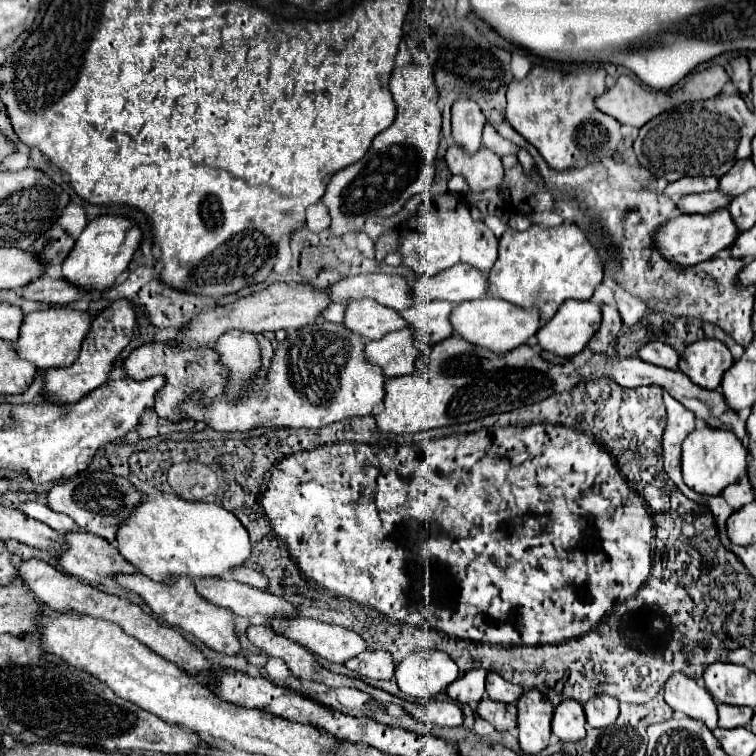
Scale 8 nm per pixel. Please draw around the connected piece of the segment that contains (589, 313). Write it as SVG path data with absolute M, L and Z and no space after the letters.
M567 300L557 314L537 332L541 350L575 356L579 354L601 326L601 306L585 300Z

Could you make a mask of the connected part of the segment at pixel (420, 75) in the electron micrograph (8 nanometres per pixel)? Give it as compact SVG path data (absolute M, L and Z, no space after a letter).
M411 62L393 70L389 88L397 104L395 122L373 138L371 148L359 162L335 172L327 184L323 202L329 208L331 232L335 236L363 230L367 216L397 214L411 196L421 194L433 182L433 162L441 134L441 112L437 106L439 92L433 74L429 66Z

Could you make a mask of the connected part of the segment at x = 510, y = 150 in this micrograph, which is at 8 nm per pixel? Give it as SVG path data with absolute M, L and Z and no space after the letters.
M487 122L485 128L483 128L483 144L485 144L489 150L493 150L495 154L499 154L499 156L515 154L515 152L519 150L513 142L509 142L509 140L505 140L501 134L497 134L497 130L491 126L491 122Z

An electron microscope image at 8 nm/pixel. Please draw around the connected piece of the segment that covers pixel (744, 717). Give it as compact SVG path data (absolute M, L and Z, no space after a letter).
M719 704L719 726L721 728L737 728L747 726L751 720L753 710L747 706L731 706L731 704Z

